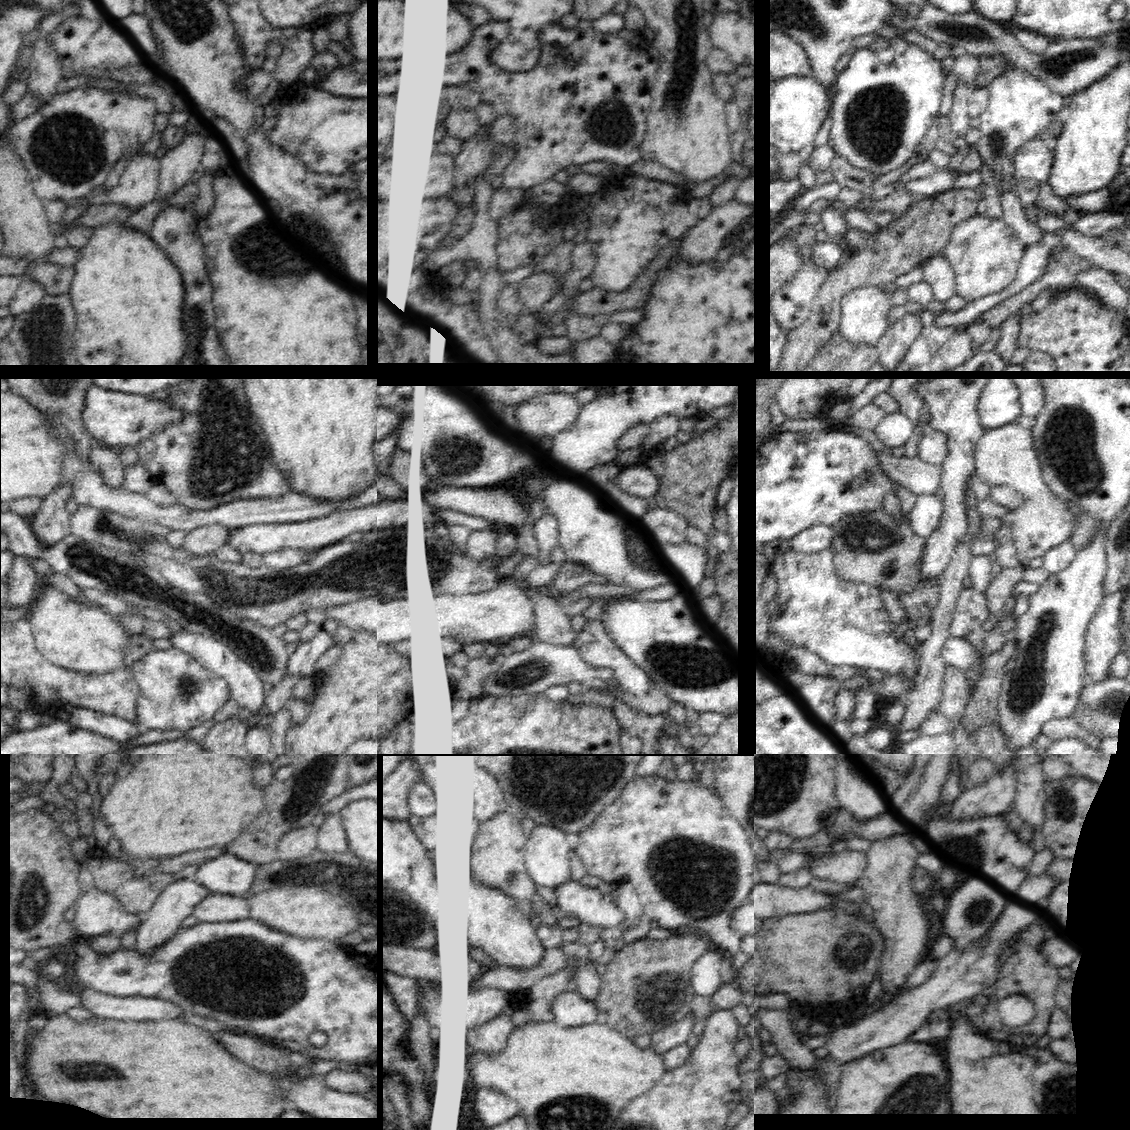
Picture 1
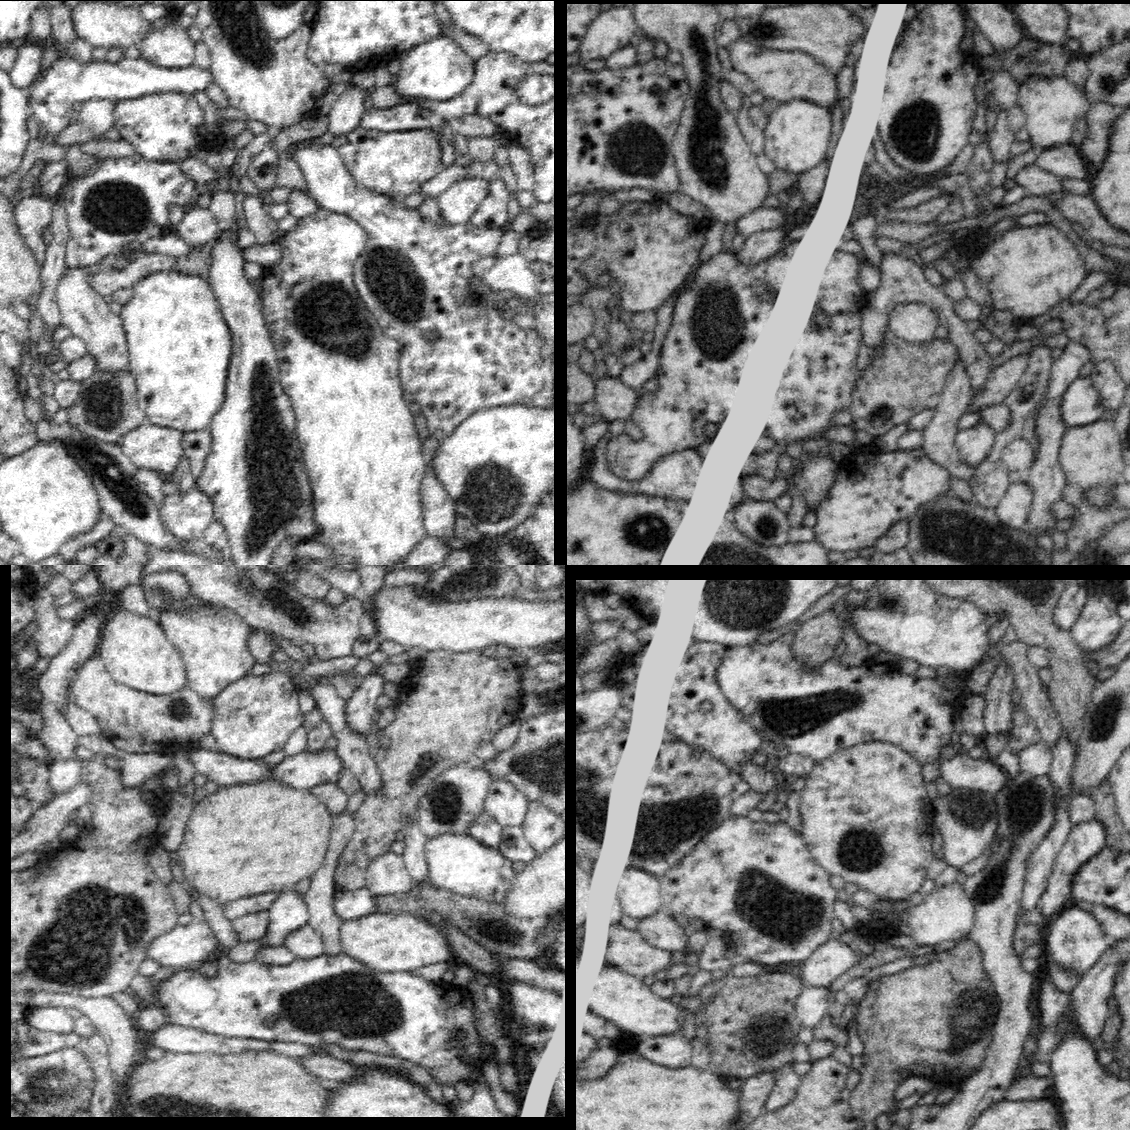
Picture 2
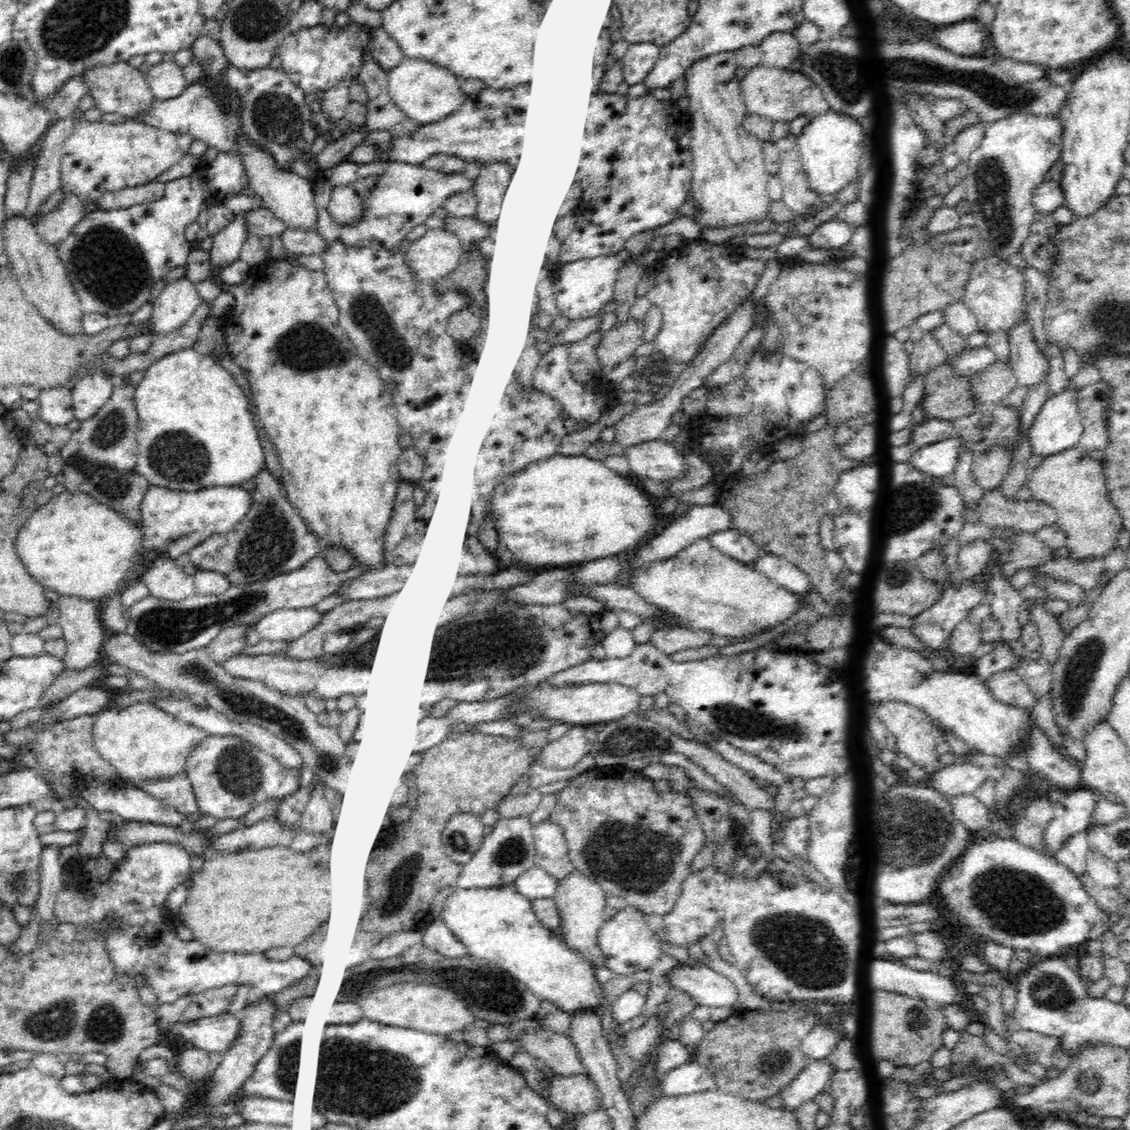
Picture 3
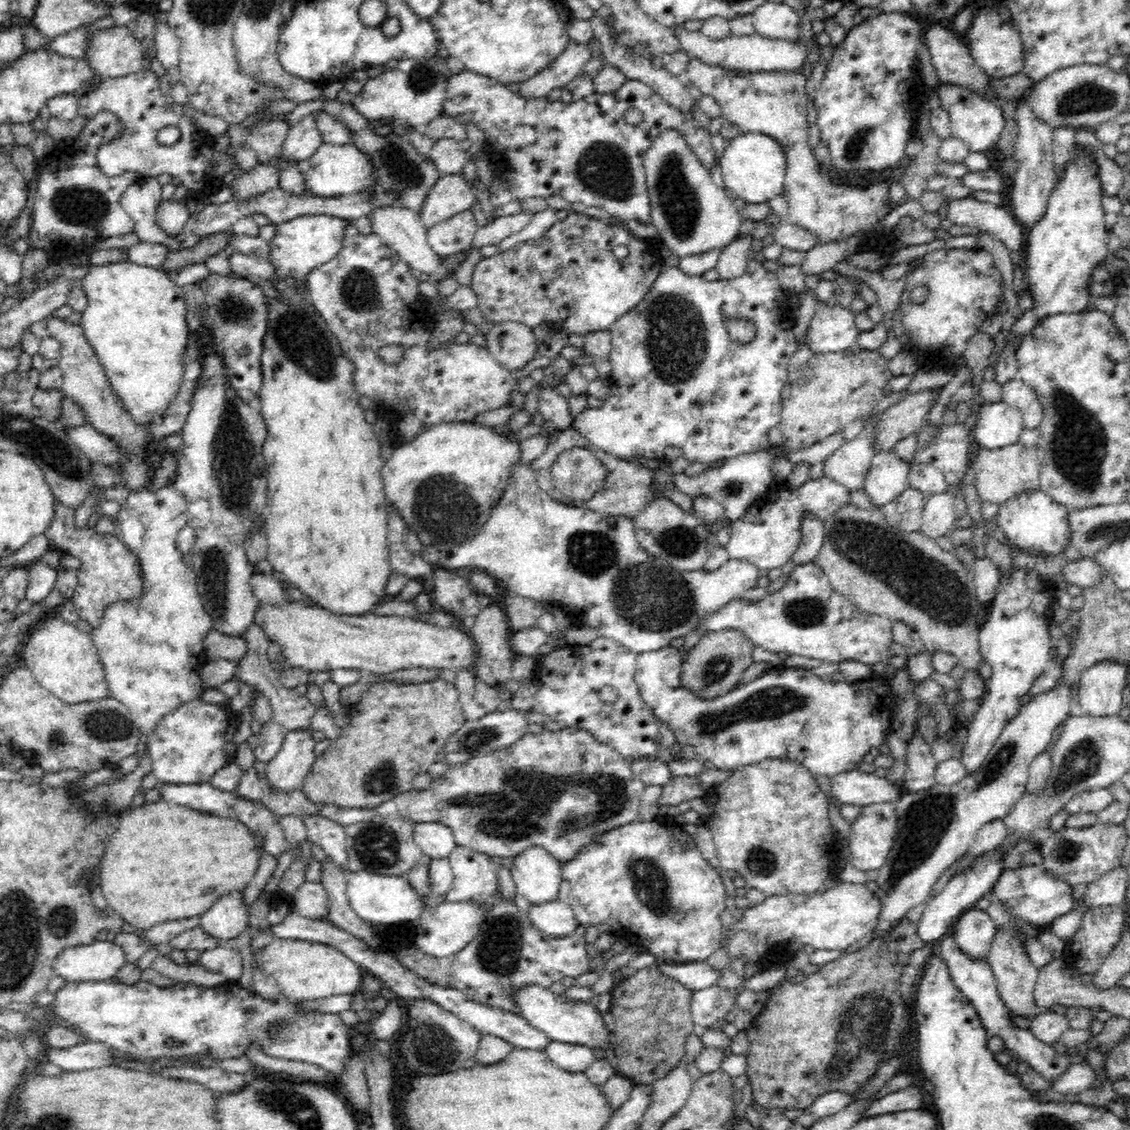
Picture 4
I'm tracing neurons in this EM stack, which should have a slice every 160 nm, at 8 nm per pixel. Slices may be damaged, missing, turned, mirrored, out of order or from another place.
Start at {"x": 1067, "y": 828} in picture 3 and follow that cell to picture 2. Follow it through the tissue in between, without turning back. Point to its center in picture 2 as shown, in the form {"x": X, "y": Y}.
{"x": 1084, "y": 841}

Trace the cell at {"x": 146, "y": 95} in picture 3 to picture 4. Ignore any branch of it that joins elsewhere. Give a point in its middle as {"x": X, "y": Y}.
{"x": 59, "y": 12}

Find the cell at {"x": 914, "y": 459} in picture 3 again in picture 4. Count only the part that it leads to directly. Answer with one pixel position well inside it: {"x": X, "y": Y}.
{"x": 888, "y": 475}

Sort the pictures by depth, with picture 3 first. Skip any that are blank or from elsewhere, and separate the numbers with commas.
3, 1, 2, 4

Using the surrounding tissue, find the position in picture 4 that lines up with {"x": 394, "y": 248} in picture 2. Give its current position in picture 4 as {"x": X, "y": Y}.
{"x": 364, "y": 260}

